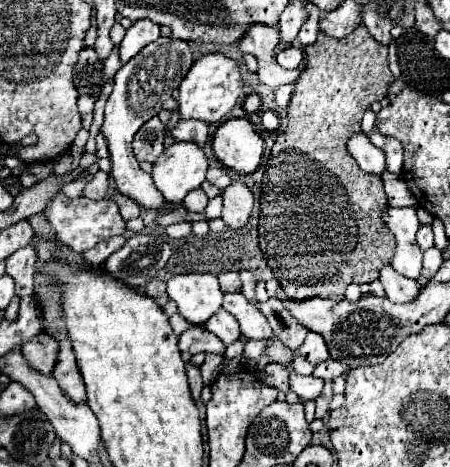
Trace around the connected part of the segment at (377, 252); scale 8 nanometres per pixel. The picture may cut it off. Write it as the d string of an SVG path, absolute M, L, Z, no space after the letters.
M360 25L356 31L352 31L342 41L328 39L328 37L320 35L316 45L308 45L304 49L304 53L306 53L306 61L310 61L310 65L306 65L306 73L302 73L302 77L294 85L294 93L292 93L292 99L288 105L288 125L282 133L278 133L274 147L272 147L272 155L282 157L282 153L284 153L284 157L286 157L286 153L294 153L294 155L310 157L310 161L314 161L314 165L318 165L322 169L322 173L326 169L326 173L330 173L330 177L334 177L334 181L338 181L338 185L342 185L342 193L346 193L346 201L350 201L350 217L354 217L354 249L350 249L350 269L346 269L346 273L338 273L338 277L326 277L326 281L314 281L314 285L298 285L298 281L282 281L280 287L282 287L284 295L290 297L290 301L298 301L298 297L302 297L302 293L310 293L310 299L322 297L322 299L340 301L340 299L344 299L346 289L342 289L342 285L346 285L346 281L358 283L358 277L362 277L362 269L370 269L370 265L374 265L374 269L382 269L384 265L388 265L392 261L394 249L396 249L396 239L390 233L390 229L386 229L386 225L380 217L382 209L388 207L382 179L378 175L364 173L356 165L352 155L346 151L348 137L352 133L360 133L360 121L362 121L364 111L372 103L378 103L382 97L386 97L388 87L394 81L394 75L388 69L388 47L374 41L364 25Z

